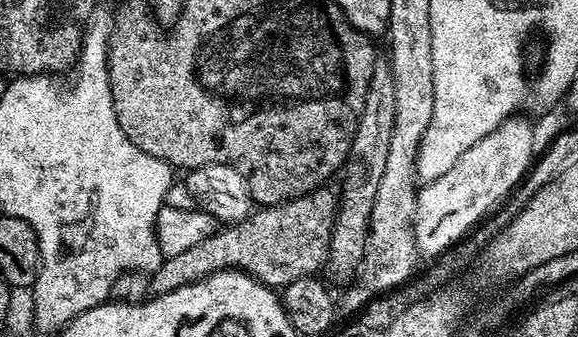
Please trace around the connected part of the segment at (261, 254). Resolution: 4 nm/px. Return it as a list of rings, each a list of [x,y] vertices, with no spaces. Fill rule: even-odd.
[[[321,186],[304,196],[297,196],[286,203],[265,205],[250,212],[246,219],[236,224],[227,225],[198,242],[189,250],[181,254],[165,257],[160,268],[151,273],[152,292],[159,294],[178,290],[178,286],[193,284],[202,280],[211,272],[225,271],[228,269],[248,273],[256,280],[261,280],[273,290],[283,290],[290,282],[298,282],[303,276],[316,276],[325,267],[328,259],[329,243],[332,240],[333,226],[336,223],[336,211],[339,208],[339,199],[328,186]]]

